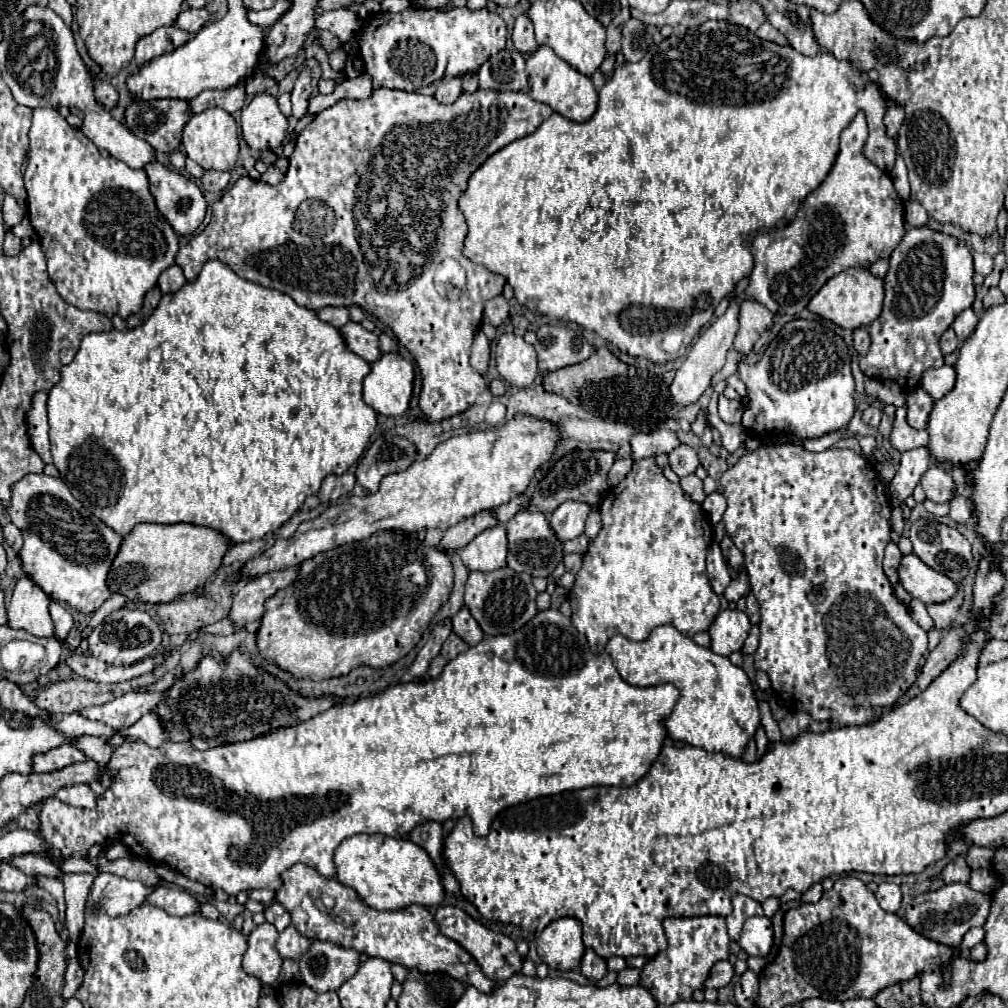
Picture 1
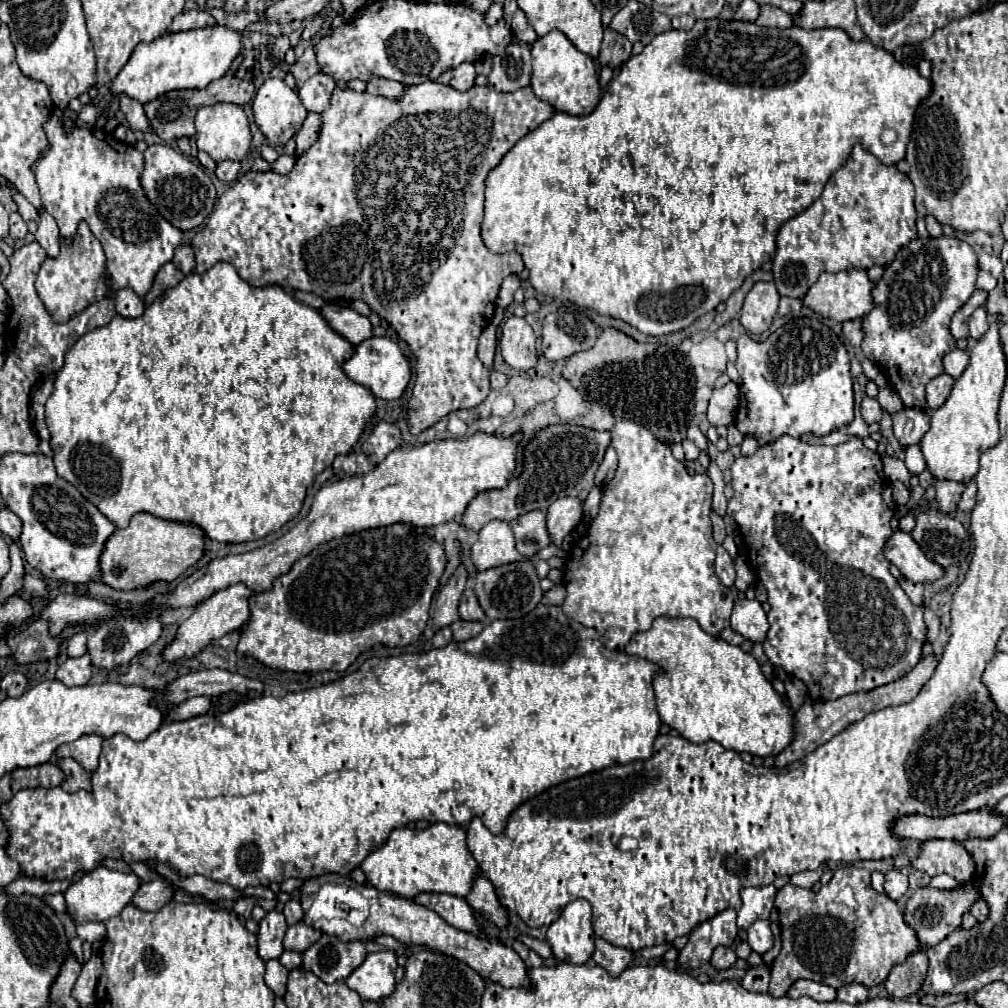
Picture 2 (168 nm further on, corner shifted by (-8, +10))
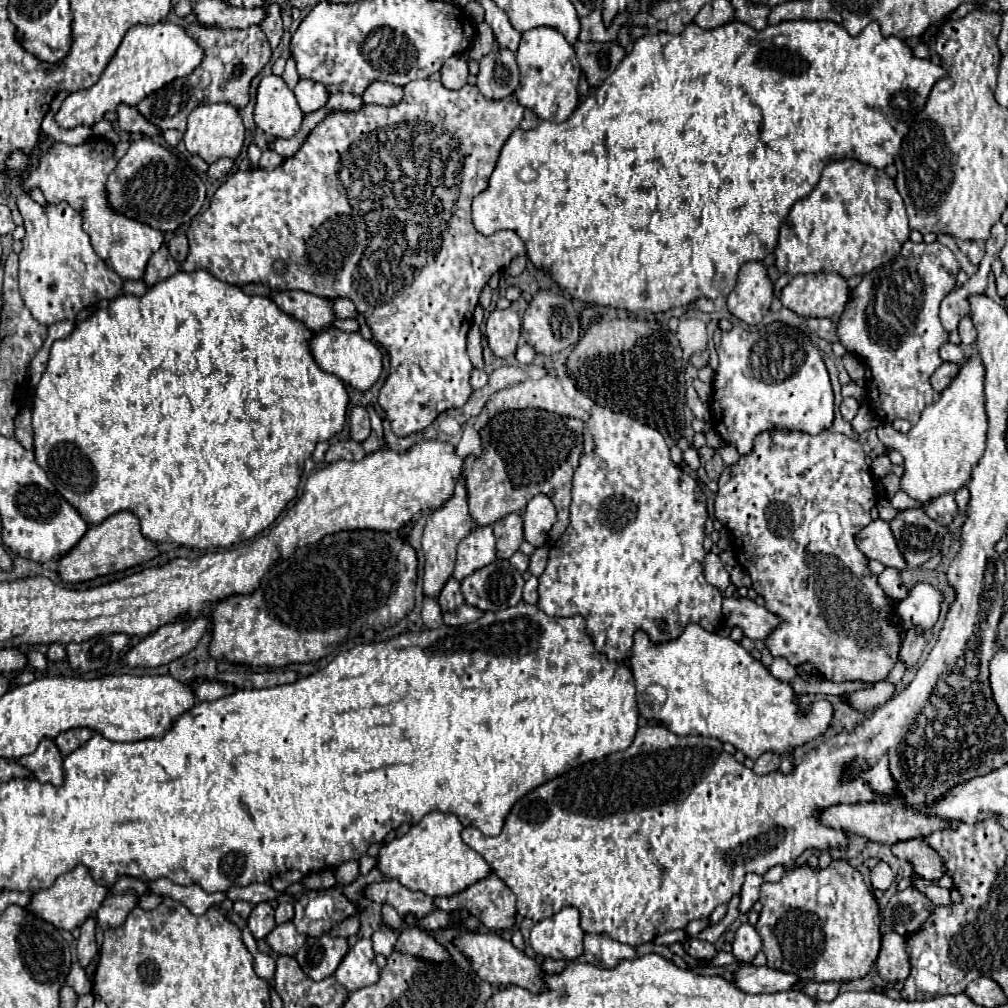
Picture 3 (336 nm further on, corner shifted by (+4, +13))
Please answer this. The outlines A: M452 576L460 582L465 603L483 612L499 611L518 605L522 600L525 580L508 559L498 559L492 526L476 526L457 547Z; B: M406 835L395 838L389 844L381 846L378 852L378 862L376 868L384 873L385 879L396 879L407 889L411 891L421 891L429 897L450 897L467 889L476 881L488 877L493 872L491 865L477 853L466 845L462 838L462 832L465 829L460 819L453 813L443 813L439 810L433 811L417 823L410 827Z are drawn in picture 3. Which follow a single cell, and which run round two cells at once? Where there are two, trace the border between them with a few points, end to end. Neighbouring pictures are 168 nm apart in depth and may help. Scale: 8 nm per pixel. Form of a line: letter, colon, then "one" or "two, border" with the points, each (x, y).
A: two, border (497, 559), (471, 572), (460, 582)
B: one

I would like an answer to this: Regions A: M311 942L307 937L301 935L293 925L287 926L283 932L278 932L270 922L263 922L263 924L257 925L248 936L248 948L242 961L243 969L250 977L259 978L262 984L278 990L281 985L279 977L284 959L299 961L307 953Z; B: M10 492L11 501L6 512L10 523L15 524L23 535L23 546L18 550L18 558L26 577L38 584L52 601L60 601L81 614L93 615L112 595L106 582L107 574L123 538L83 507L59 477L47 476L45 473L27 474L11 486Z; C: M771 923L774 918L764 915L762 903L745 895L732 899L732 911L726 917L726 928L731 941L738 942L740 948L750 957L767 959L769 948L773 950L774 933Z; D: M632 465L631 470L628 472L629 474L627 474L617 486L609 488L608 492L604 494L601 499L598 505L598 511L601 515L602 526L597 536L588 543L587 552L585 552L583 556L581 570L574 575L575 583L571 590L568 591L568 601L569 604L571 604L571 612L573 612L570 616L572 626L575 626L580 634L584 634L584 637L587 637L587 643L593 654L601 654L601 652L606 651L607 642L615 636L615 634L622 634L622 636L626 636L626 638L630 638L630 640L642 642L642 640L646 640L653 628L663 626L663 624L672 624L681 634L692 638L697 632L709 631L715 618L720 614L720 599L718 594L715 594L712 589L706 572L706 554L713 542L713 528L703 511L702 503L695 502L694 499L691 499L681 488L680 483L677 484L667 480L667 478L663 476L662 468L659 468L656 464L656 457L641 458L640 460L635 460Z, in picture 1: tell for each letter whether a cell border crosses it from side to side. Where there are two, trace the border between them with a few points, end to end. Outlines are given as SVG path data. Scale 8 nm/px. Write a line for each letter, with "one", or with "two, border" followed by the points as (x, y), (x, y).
A: two, border (280, 932), (275, 942), (275, 948), (283, 959)
B: one
C: two, border (763, 915), (752, 915), (742, 924), (738, 941)
D: one

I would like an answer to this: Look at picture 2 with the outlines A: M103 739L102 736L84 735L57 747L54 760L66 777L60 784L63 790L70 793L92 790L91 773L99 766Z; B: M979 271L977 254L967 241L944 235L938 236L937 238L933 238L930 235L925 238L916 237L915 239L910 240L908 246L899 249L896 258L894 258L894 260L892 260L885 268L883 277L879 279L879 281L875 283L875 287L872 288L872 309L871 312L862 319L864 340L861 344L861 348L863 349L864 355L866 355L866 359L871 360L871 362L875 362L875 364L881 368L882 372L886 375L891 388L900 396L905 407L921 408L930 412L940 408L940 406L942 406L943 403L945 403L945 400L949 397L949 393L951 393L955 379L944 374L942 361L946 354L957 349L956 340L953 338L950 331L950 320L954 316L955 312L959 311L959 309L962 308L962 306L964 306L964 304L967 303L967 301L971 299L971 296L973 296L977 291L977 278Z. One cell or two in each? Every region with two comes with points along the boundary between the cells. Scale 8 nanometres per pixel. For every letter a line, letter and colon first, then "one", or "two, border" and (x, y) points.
A: two, border (57, 760), (63, 757), (72, 757), (90, 773)
B: two, border (943, 374), (936, 375), (925, 385), (924, 402), (926, 408)

